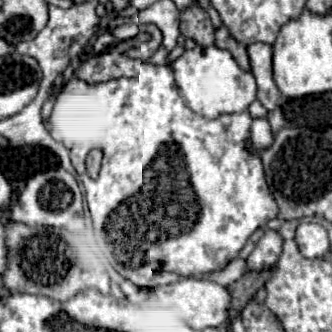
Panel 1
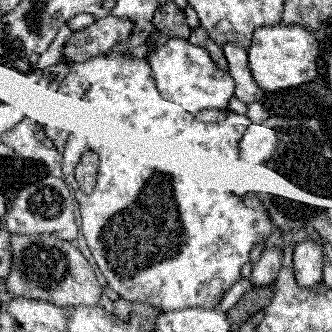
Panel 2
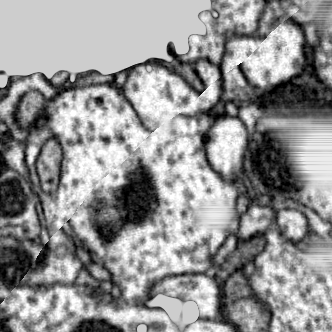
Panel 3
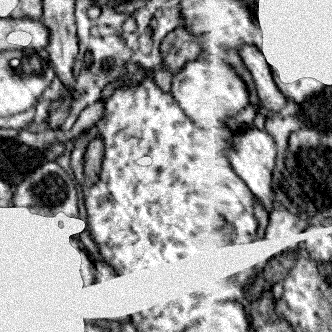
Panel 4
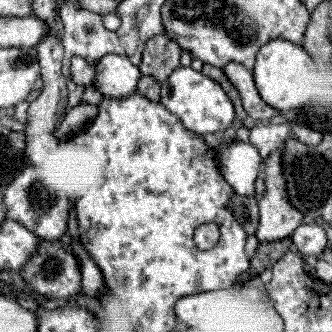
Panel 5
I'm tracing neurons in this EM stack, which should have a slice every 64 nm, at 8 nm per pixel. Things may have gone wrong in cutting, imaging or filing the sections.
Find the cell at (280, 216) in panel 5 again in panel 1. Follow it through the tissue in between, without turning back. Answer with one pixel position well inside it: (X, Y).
(270, 247)

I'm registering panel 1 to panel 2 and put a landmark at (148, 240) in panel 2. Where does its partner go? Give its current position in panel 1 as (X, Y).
(156, 213)

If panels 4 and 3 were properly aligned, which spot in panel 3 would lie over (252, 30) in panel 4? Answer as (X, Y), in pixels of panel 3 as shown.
(203, 47)

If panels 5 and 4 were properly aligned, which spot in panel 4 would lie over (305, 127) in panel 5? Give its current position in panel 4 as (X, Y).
(319, 120)

